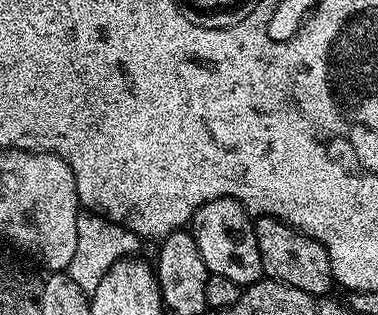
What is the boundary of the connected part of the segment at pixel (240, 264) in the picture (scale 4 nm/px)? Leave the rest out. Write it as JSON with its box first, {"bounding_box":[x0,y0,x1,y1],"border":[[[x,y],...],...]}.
{"bounding_box":[190,197,262,287],"border":[[[219,197],[208,201],[192,216],[190,232],[202,251],[202,263],[209,273],[234,279],[241,287],[253,285],[261,280],[262,263],[258,255],[258,239],[254,239],[253,218],[249,210],[239,205],[232,197]]]}

